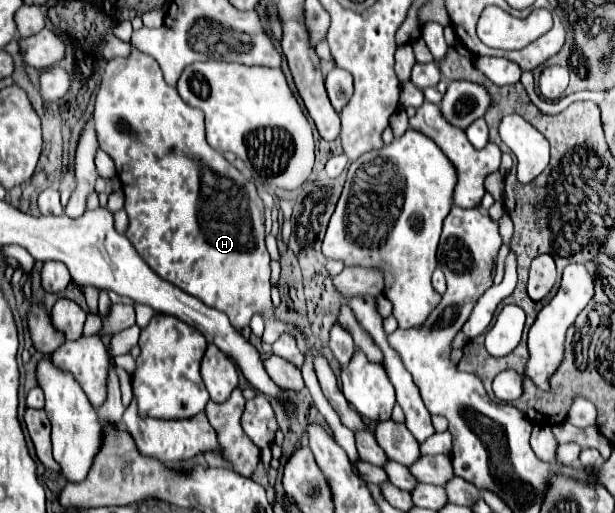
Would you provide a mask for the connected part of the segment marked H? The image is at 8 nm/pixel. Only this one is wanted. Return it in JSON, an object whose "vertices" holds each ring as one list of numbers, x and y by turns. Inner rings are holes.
{"vertices":[[132,49,128,59,116,57,108,61,96,95,94,129,100,147,114,159,118,177,124,185,124,207,130,217,126,237,150,269,156,271,158,263,158,275,164,281,194,295,208,307,224,311,238,329,246,327,254,313,264,313,266,329,262,342,273,344,278,335,290,333,296,337,300,351,306,353,306,341,300,331,294,325,280,323,272,317,270,255,264,245,264,205,256,187,208,145,204,135,204,113,188,107,180,99,176,87,170,87,164,81,156,59]]}

